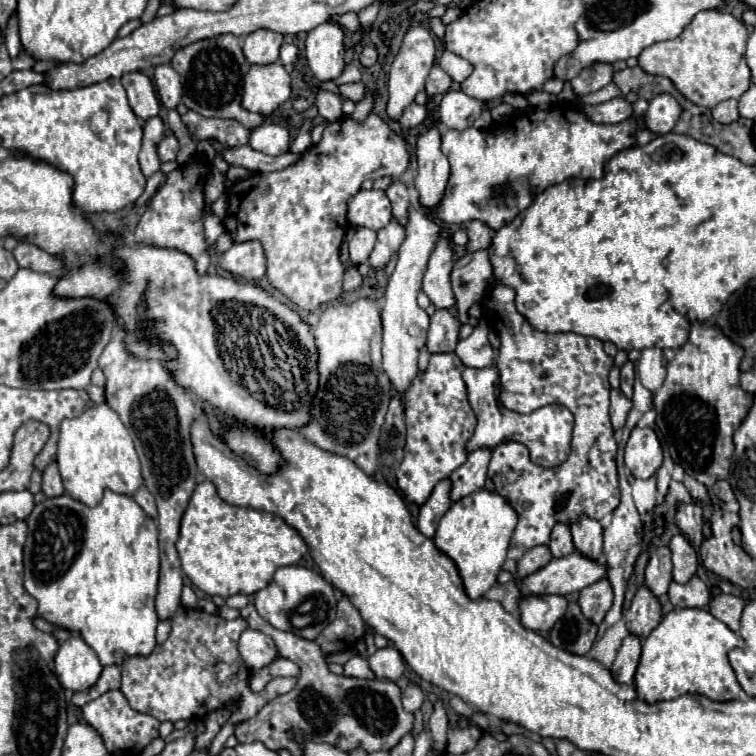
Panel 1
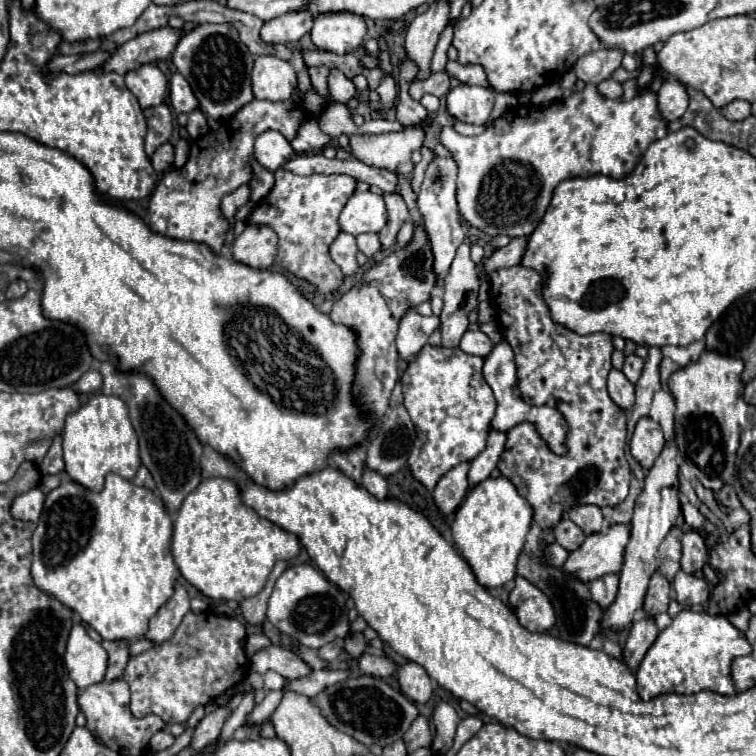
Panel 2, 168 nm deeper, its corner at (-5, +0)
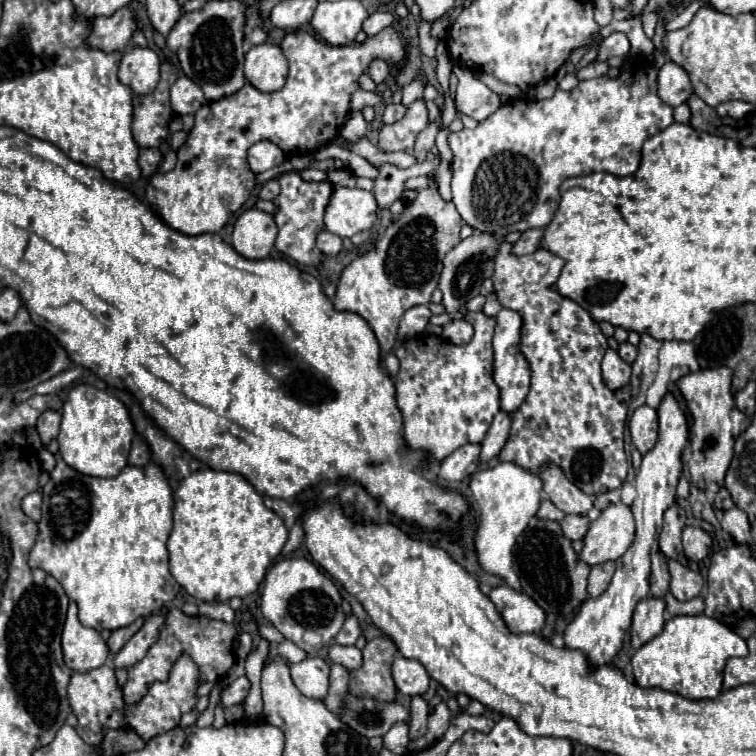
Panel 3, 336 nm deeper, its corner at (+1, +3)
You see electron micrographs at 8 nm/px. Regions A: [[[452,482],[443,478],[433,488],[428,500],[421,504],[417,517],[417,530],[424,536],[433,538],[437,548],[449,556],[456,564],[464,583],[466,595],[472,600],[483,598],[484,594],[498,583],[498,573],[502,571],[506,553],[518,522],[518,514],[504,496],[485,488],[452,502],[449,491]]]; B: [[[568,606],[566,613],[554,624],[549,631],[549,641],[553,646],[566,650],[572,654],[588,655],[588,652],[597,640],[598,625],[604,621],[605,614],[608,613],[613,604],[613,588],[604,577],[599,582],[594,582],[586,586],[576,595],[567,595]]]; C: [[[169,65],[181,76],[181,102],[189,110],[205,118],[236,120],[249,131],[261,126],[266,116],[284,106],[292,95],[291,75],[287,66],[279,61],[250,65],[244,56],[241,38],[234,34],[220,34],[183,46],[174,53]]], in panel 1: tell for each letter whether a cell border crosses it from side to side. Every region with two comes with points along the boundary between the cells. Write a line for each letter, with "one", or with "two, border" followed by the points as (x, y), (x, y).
A: two, border (452, 502), (439, 519), (433, 537)
B: two, border (575, 595), (581, 612), (597, 625)
C: two, border (250, 65), (243, 75), (240, 103), (249, 111), (260, 112), (266, 115)

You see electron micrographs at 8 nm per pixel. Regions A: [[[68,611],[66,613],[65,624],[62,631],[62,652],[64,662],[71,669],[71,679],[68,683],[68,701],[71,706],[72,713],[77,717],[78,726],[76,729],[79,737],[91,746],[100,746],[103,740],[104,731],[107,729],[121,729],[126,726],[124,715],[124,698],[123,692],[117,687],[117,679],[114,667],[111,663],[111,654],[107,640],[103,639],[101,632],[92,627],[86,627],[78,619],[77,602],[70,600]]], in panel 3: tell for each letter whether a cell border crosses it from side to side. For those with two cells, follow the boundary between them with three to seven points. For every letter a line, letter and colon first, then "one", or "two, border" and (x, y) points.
A: two, border (108, 663), (103, 663), (100, 666), (82, 672), (72, 672)

